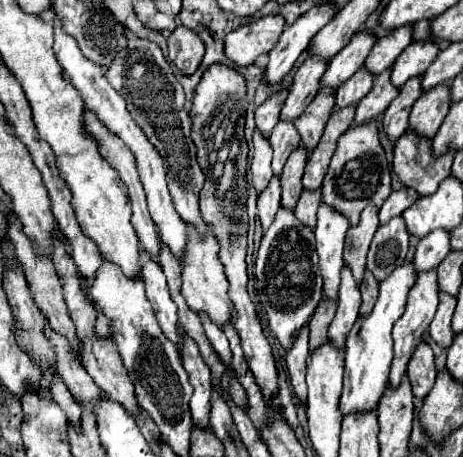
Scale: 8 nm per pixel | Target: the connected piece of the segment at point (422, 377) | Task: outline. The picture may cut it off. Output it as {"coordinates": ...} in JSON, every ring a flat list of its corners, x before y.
{"coordinates":[[421,343,415,349,415,353,413,353,411,361,409,361,409,367,407,367,407,377,411,381,415,399,421,403,429,395,429,391,433,389,435,379,437,379,433,351,431,351,431,347,427,343]]}

